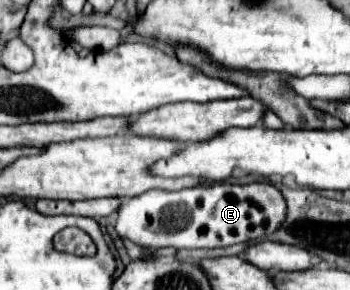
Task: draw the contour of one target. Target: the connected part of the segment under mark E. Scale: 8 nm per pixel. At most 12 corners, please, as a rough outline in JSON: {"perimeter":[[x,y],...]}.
{"perimeter":[[210,182],[124,200],[120,238],[224,248],[282,228],[266,182]]}

